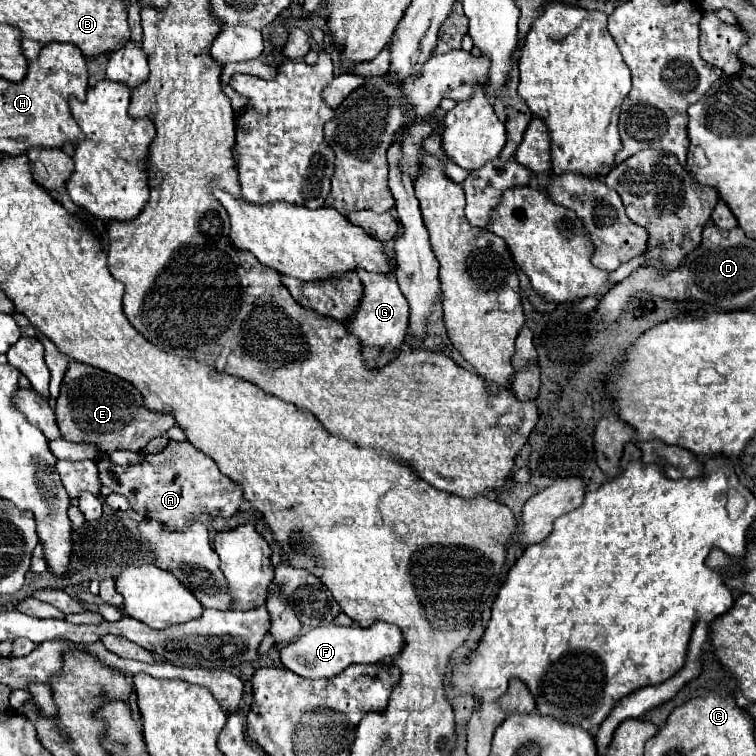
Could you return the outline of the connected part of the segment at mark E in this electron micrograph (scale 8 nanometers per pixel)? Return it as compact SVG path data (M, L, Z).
M69 362L55 414L65 440L93 444L101 450L101 456L109 456L115 450L139 452L151 438L163 436L175 424L171 414L147 410L141 392L131 382L83 362Z

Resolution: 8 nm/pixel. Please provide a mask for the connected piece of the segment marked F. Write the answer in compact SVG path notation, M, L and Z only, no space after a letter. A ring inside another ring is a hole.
M377 622L371 628L361 626L319 626L303 634L297 642L287 644L281 648L281 662L291 672L305 676L305 678L329 678L339 674L351 664L373 664L381 662L383 658L399 654L403 646L401 630L387 622Z

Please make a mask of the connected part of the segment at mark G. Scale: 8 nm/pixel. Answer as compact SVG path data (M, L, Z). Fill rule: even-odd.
M357 270L357 274L363 284L363 296L353 316L349 316L349 320L345 322L345 326L349 334L359 338L365 366L371 370L377 370L377 368L383 368L387 362L391 362L401 352L401 346L407 334L407 324L409 324L409 306L407 306L405 296L399 290L393 270L385 274Z

